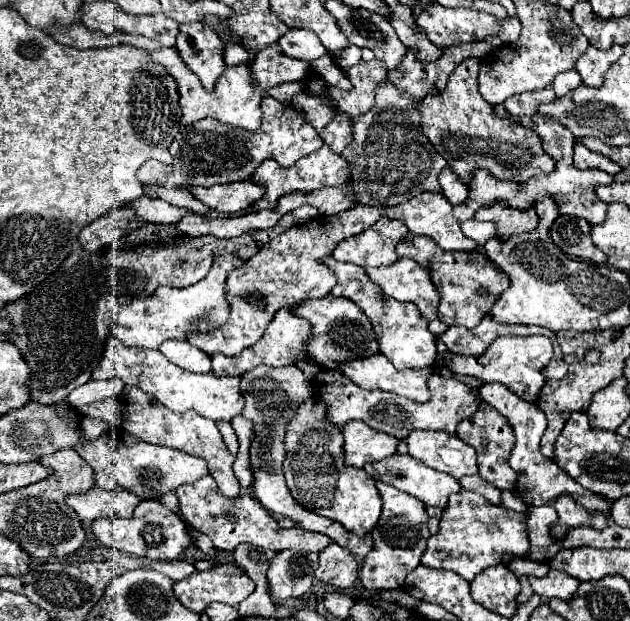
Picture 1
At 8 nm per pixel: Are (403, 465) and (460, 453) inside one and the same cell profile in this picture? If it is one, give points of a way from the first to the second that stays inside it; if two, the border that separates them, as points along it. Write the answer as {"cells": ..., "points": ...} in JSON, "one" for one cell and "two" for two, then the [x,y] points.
{"cells":"two","points":[[408,454],[421,460],[426,466],[440,472],[445,472],[459,481]]}

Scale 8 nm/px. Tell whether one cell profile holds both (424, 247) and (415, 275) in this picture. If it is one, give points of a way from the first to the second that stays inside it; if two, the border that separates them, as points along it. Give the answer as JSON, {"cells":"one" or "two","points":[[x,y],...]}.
{"cells":"two","points":[[399,259],[409,258],[410,260],[415,260],[419,265],[429,270],[430,278],[439,296],[437,317]]}

